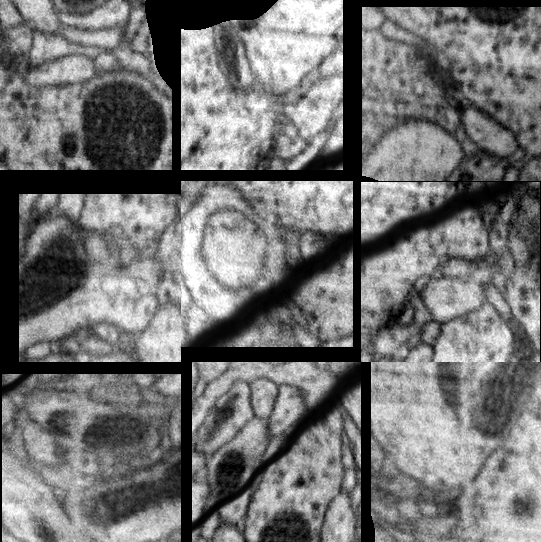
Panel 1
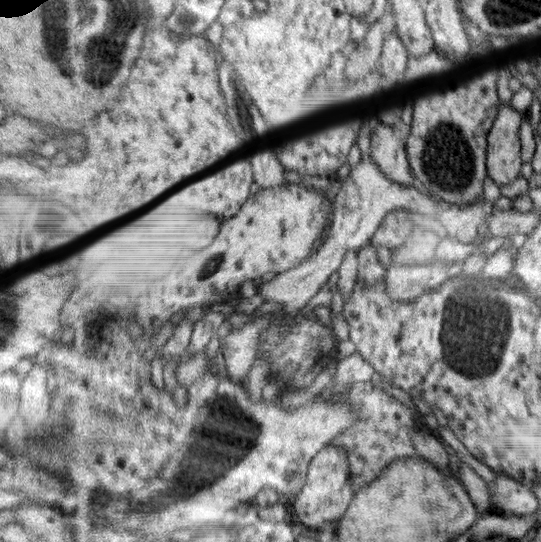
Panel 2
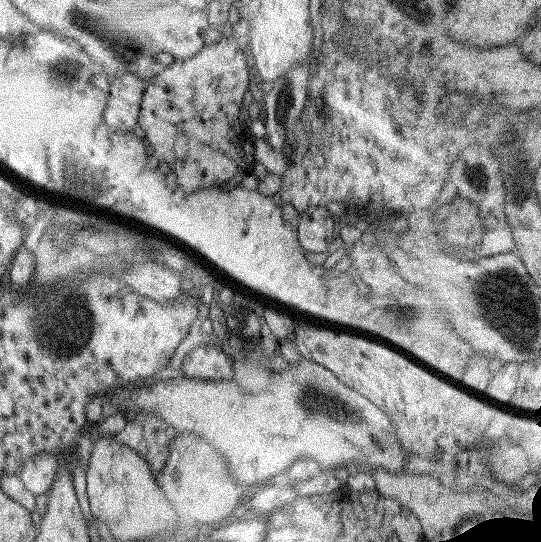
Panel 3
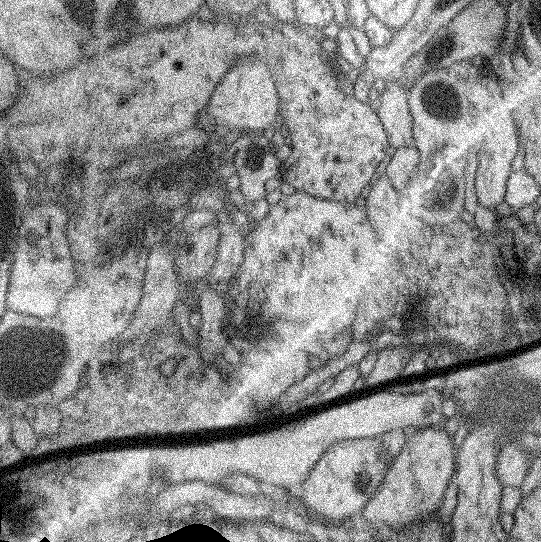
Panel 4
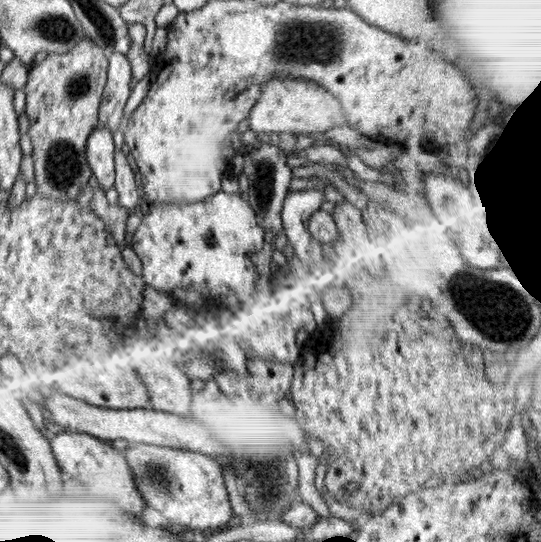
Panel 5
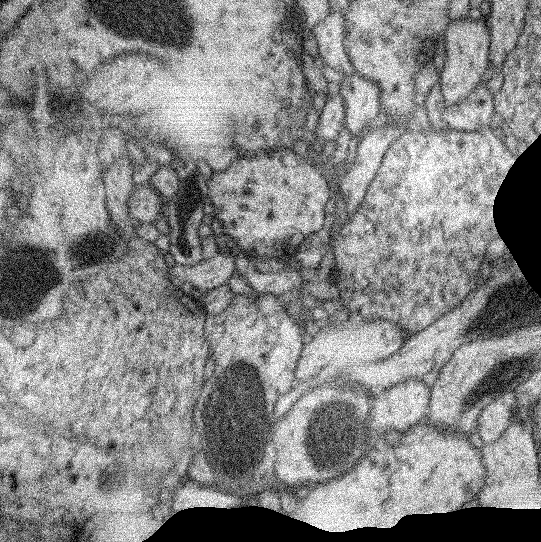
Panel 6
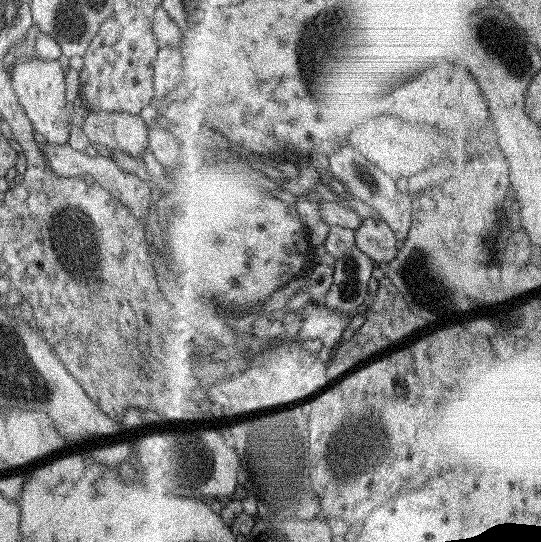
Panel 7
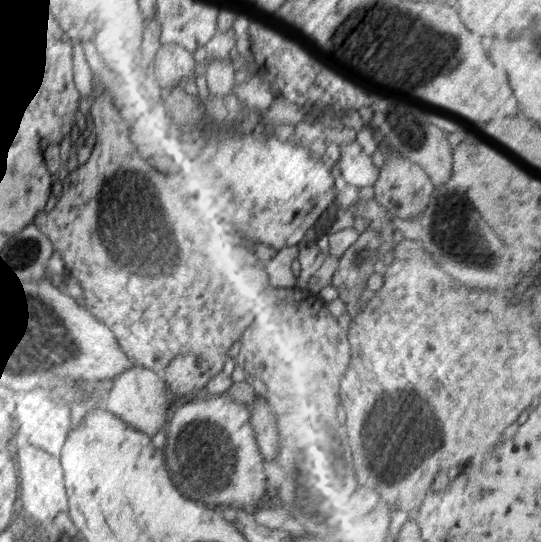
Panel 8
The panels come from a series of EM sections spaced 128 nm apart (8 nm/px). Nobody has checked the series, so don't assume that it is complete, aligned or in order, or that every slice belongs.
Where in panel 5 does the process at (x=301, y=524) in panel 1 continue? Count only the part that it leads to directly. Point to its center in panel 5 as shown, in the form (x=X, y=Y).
(x=64, y=95)

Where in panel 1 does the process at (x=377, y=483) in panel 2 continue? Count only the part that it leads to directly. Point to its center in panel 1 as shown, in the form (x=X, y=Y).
(x=411, y=163)

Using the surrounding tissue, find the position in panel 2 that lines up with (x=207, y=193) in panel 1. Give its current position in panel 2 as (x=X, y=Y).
(x=43, y=215)

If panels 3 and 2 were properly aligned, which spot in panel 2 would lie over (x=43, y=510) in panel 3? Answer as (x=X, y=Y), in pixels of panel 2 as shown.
(x=518, y=530)

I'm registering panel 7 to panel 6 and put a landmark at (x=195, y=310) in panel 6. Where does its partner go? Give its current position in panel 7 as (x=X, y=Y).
(x=331, y=356)

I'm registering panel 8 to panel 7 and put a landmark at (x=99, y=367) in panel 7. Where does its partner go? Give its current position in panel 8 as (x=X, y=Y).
(x=151, y=322)

